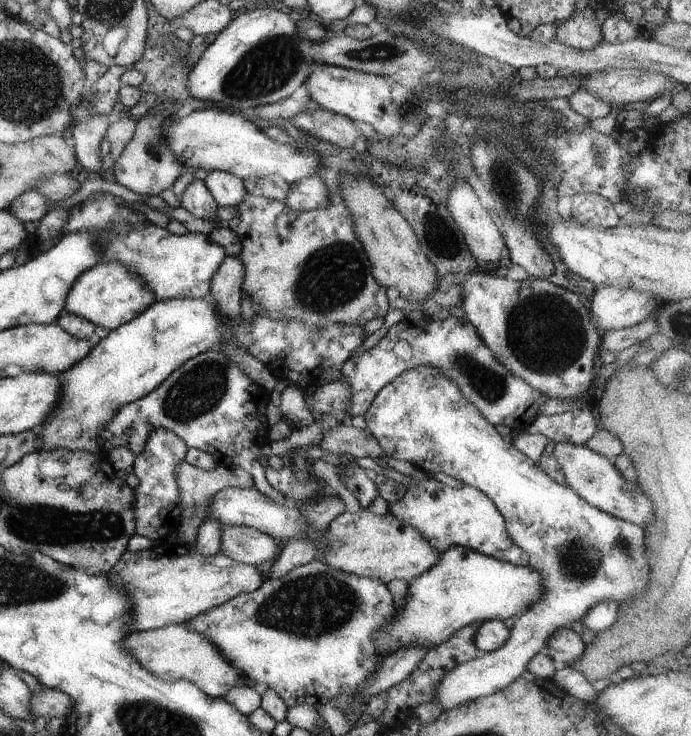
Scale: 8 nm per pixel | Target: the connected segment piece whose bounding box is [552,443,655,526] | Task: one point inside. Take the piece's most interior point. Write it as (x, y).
(591, 475)

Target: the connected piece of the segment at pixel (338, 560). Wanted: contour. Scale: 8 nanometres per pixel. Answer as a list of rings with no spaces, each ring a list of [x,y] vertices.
[[[359,509],[354,513],[344,511],[330,522],[326,532],[329,549],[325,554],[320,555],[318,560],[342,572],[355,574],[359,577],[378,579],[384,584],[390,582],[392,579],[402,579],[407,583],[410,582],[413,578],[420,576],[431,566],[434,566],[442,554],[413,526],[404,524],[388,512],[385,515],[376,515],[370,509]]]

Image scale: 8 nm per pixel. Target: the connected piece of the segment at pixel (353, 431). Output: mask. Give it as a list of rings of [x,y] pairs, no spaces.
[[[338,424],[330,430],[324,430],[319,446],[336,456],[350,455],[354,458],[370,456],[372,460],[383,456],[383,448],[376,437],[366,428]]]

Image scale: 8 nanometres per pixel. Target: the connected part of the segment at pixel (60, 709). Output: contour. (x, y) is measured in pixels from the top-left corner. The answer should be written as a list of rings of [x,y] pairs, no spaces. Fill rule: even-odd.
[[[44,687],[37,691],[32,691],[29,714],[32,717],[42,716],[42,718],[66,718],[73,712],[73,701],[66,694],[62,694],[53,687]]]

